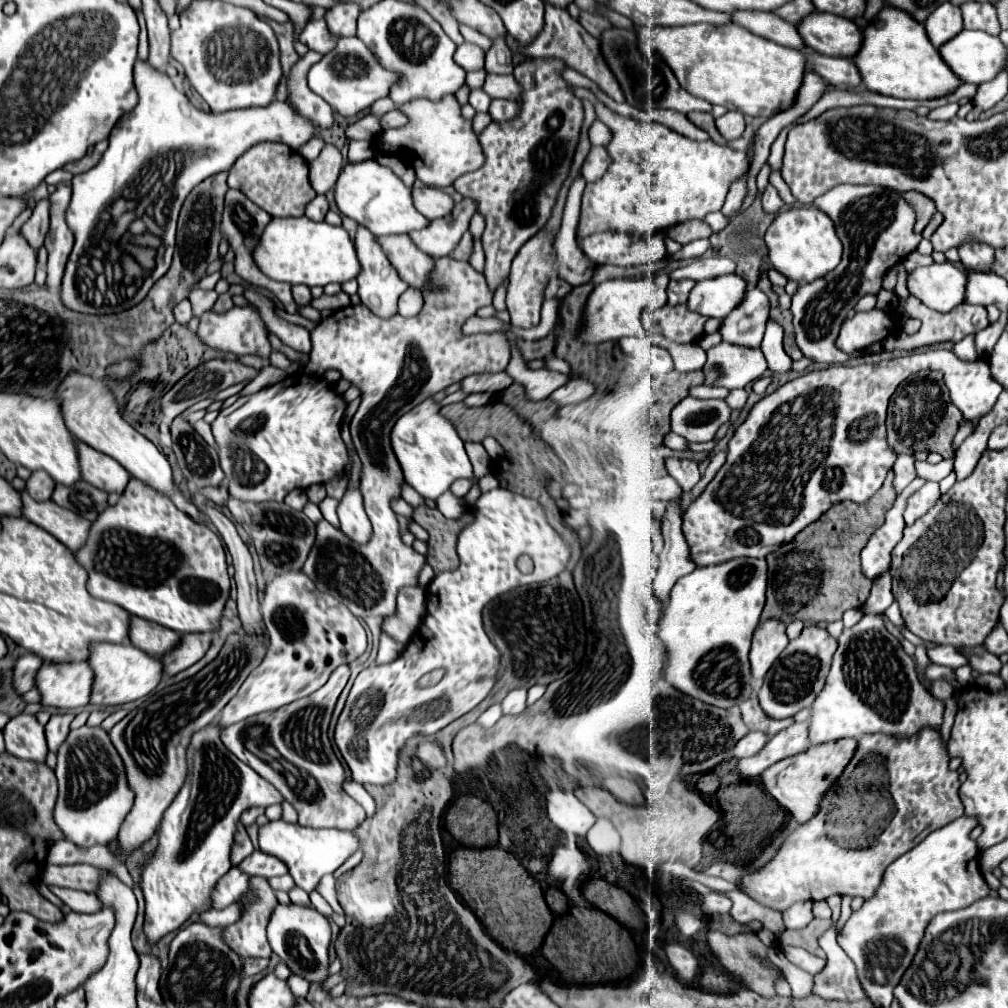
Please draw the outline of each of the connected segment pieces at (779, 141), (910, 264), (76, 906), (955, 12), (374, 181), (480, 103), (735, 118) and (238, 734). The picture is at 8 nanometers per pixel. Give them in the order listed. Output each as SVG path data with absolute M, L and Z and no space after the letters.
M784 128L780 132L780 136L774 140L772 144L772 150L770 150L770 158L768 158L768 164L772 166L772 170L780 170L780 164L782 164L782 156L784 156L784 142L786 142L786 134L788 134L788 128Z
M914 250L914 252L910 252L910 256L906 256L906 260L904 260L904 266L908 268L908 270L914 270L914 268L918 268L918 266L924 266L924 264L932 264L934 260L930 258L930 256L924 256L924 254L920 254L918 250Z
M50 888L70 910L76 912L98 912L98 896L86 894L80 890L68 890L68 888Z
M946 2L938 6L928 18L926 18L926 34L930 42L940 48L944 42L948 42L952 36L956 36L962 30L962 12L958 6Z
M376 160L344 164L334 186L334 200L340 214L356 220L374 236L408 234L410 230L420 230L428 224L428 220L412 204L412 190L406 188L390 168L378 164Z
M472 90L470 92L470 104L474 106L476 112L488 112L490 98L484 94L484 90Z
M728 112L716 120L716 126L726 140L736 140L744 134L746 122L744 122L744 116L740 112Z
M338 666L328 682L312 696L300 698L274 712L256 714L220 732L224 746L266 778L298 810L298 824L338 824L354 830L366 818L364 808L342 790L344 768L328 740L328 724L340 692L350 678L348 666Z

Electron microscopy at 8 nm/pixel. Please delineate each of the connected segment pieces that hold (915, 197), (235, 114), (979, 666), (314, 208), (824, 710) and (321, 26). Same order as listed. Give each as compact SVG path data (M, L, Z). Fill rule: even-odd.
M914 190L904 192L902 196L904 196L904 200L908 200L908 202L914 206L914 210L916 210L918 222L916 222L916 226L914 226L914 232L922 232L924 226L930 222L930 218L936 214L934 202L932 202L928 196L924 196L924 194L920 194L920 192L914 192Z
M138 60L134 66L134 84L140 96L138 106L118 120L110 134L110 146L100 162L72 180L72 202L66 210L66 222L76 242L62 280L62 302L70 310L84 314L116 314L144 300L152 284L170 268L176 242L176 220L184 198L206 176L228 170L234 160L254 144L282 142L298 150L300 144L316 136L316 126L312 122L300 116L290 104L278 100L268 106L228 110L222 114L202 112L190 104L184 92L176 90L164 72L150 68L144 60Z
M984 646L964 650L962 654L964 654L964 656L968 656L970 666L972 666L974 670L978 670L980 674L998 674L998 672L1000 672L1000 668L1002 668L1002 662L998 660L998 656L990 654Z
M316 196L308 206L306 206L306 216L310 220L316 220L316 222L322 222L324 216L328 212L328 200L326 196Z
M866 614L856 626L844 628L826 684L810 706L810 742L822 744L838 738L860 738L872 732L908 738L926 726L940 728L944 702L934 700L920 684L914 658L886 630L882 616Z
M312 20L312 22L308 22L304 26L304 30L300 32L298 40L302 44L306 44L310 50L316 50L320 54L330 52L336 46L336 42L338 42L338 38L330 36L324 20Z

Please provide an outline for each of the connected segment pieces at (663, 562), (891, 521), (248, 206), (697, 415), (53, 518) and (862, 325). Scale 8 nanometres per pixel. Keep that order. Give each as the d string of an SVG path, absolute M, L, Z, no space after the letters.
M682 496L674 498L662 516L662 534L664 534L664 550L660 554L660 570L654 582L656 598L666 606L668 596L676 580L690 574L696 566L690 558L688 544L680 530L682 526L682 510L680 510Z
M912 480L912 484L902 492L902 496L896 498L894 506L886 512L886 522L872 534L870 542L862 550L862 574L866 574L868 580L876 580L890 568L890 552L900 542L902 530L906 526L902 518L906 498L914 494L920 486L924 486L924 480Z
M228 190L228 192L226 192L226 204L224 204L224 214L222 214L222 236L228 240L230 248L232 248L234 254L236 254L236 260L234 260L236 274L238 274L242 280L246 280L246 282L250 282L250 284L254 284L254 286L260 286L260 288L270 290L270 292L282 302L282 306L284 306L284 310L286 310L288 314L296 314L296 302L294 302L294 298L292 298L290 284L286 284L286 282L276 282L276 280L264 276L264 274L258 270L258 266L254 264L254 260L252 260L252 250L256 248L256 244L258 244L258 240L260 240L260 236L262 236L262 232L264 232L264 228L266 228L268 222L270 222L270 214L264 212L262 208L258 208L258 206L256 206L250 198L246 198L242 192L238 192L238 190Z
M688 396L672 410L670 428L688 442L708 442L720 424L730 418L730 412L724 400L698 400Z
M20 490L20 496L22 496L22 516L34 522L36 526L44 528L46 532L50 532L66 548L76 552L86 542L90 520L66 508L58 508L58 504L54 504L52 500L36 502L32 496L28 496L26 490Z
M874 308L870 312L860 312L854 318L848 318L840 328L836 344L842 352L850 354L854 350L862 350L874 342L884 340L896 328L896 318L890 318L888 312Z

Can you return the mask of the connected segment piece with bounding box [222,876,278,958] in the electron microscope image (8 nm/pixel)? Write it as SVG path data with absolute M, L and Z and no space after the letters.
M250 876L248 890L256 896L256 900L244 904L236 924L224 926L222 940L226 940L230 950L238 952L242 958L270 958L272 950L266 938L266 924L278 900L268 880L262 876Z

